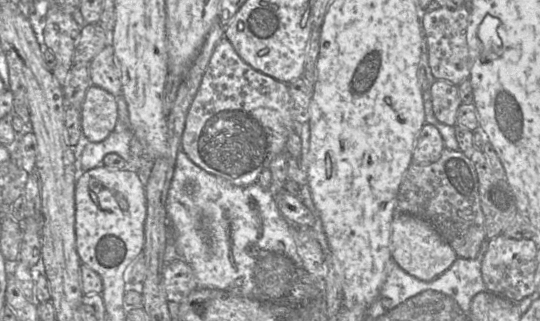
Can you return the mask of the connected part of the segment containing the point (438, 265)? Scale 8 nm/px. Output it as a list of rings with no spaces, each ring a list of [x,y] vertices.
[[[396,214],[393,218],[390,252],[392,259],[405,272],[422,281],[432,281],[439,277],[458,257],[430,222],[410,214]]]

